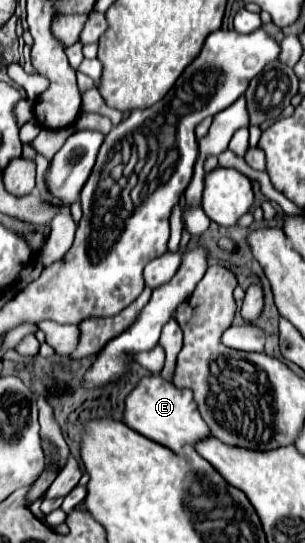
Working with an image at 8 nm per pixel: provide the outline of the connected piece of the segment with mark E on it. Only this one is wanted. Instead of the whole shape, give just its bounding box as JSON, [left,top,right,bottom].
[123,375,211,451]

